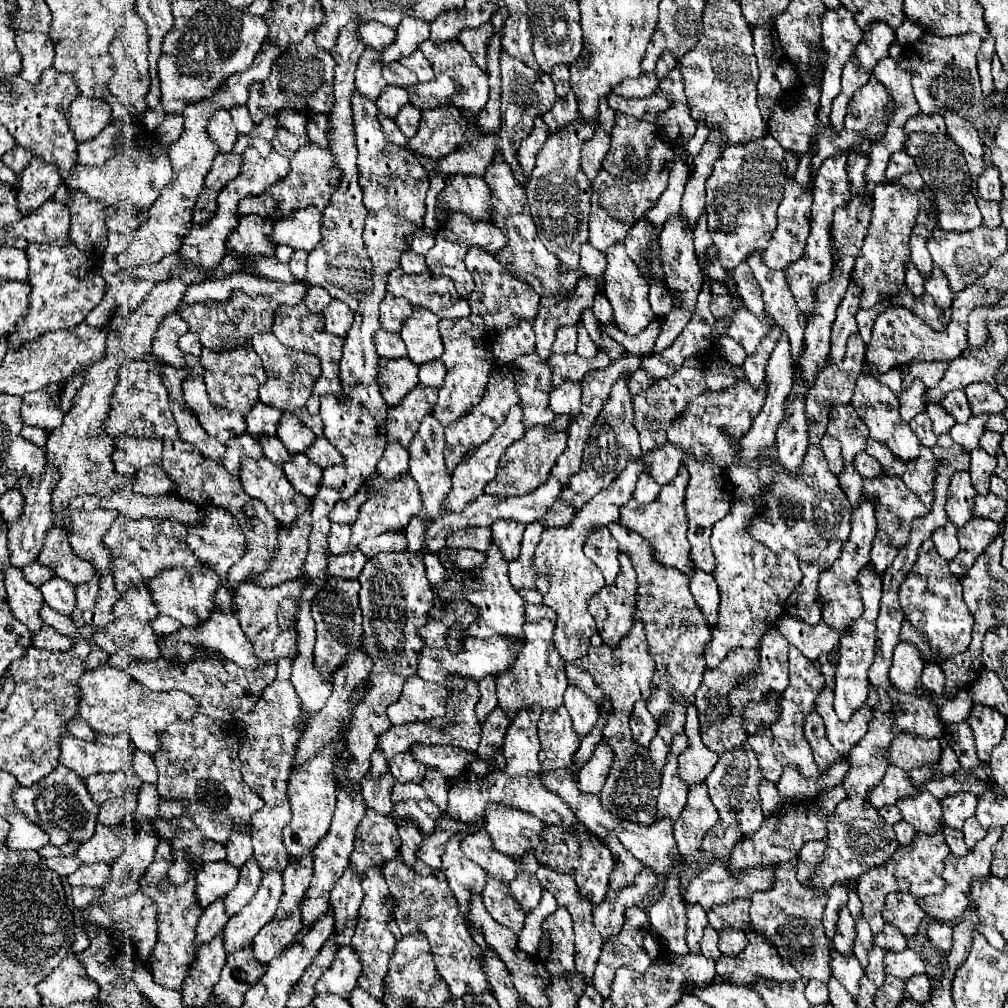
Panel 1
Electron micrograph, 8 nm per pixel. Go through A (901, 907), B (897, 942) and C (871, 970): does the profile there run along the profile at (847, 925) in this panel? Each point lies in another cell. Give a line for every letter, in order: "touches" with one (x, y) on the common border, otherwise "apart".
A: apart
B: apart
C: apart

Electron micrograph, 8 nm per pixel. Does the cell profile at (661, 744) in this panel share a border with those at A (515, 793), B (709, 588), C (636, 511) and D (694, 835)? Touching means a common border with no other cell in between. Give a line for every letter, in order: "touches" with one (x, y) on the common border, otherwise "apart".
A: apart
B: touches (696, 602)
C: touches (652, 548)
D: apart

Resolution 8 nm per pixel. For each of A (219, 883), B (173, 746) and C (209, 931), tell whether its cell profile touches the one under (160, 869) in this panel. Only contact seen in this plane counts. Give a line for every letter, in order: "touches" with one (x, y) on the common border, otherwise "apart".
A: touches (193, 895)
B: apart
C: touches (195, 929)

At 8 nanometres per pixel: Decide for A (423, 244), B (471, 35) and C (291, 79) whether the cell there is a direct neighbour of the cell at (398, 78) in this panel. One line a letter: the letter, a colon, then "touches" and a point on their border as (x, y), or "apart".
A: apart
B: apart
C: apart

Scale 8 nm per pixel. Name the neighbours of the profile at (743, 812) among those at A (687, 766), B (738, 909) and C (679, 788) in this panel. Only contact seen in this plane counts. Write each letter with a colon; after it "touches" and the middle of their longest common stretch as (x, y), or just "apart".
A: touches (711, 770)
B: apart
C: apart

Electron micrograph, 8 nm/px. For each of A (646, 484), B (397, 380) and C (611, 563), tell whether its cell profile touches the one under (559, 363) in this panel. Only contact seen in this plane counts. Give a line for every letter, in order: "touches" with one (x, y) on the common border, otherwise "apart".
A: apart
B: apart
C: apart

